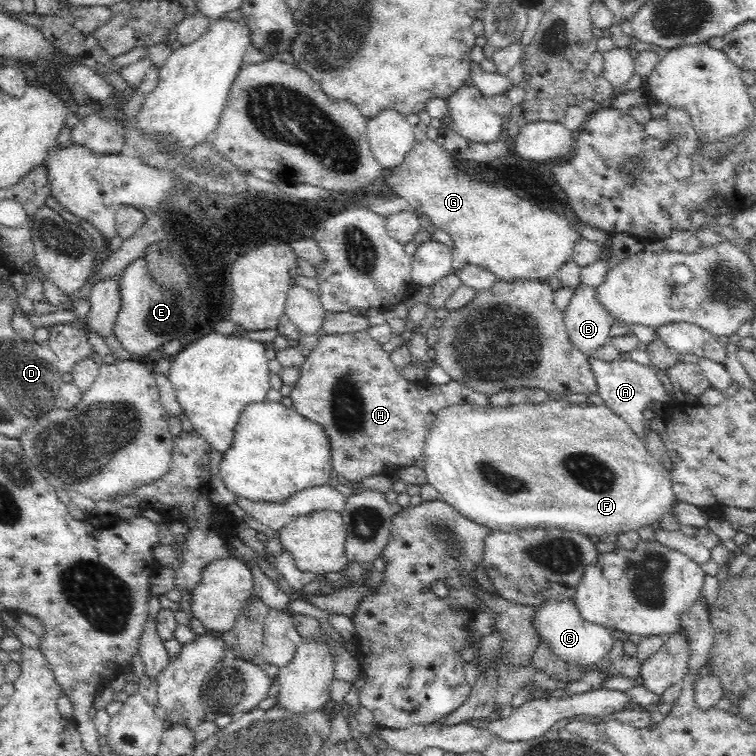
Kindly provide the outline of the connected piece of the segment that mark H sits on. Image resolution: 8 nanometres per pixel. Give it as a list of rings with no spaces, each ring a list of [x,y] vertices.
[[[366,330],[362,332],[354,333],[342,333],[340,335],[326,335],[324,334],[318,344],[312,348],[312,352],[306,357],[306,362],[298,370],[299,379],[296,381],[296,384],[291,390],[290,398],[292,399],[292,407],[296,412],[301,416],[304,416],[307,420],[310,420],[314,423],[320,424],[328,435],[328,440],[330,441],[330,450],[331,450],[331,466],[336,470],[339,478],[343,482],[358,482],[362,478],[370,476],[370,474],[393,474],[405,466],[418,466],[418,468],[424,469],[424,446],[425,438],[430,433],[430,428],[434,425],[438,414],[443,410],[443,408],[456,406],[456,405],[466,405],[472,404],[477,406],[487,406],[487,397],[482,395],[478,391],[468,388],[464,383],[460,383],[455,380],[451,380],[445,385],[443,384],[432,384],[431,386],[420,386],[416,385],[415,382],[408,381],[401,375],[399,368],[396,368],[395,365],[391,362],[391,356],[388,356],[382,350],[382,346],[378,344],[377,341],[374,341],[374,338],[370,337],[370,334]]]

